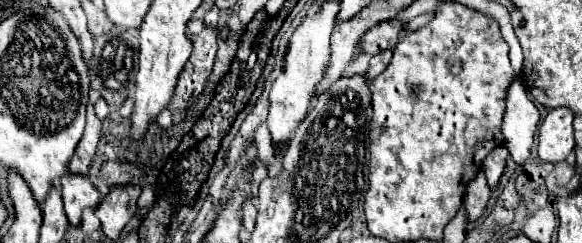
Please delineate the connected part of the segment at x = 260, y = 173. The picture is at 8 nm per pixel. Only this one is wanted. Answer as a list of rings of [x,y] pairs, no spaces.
[[[256,160],[256,168],[254,168],[254,178],[252,178],[252,196],[258,196],[258,184],[268,176],[268,170],[264,168],[264,164],[260,160]]]

